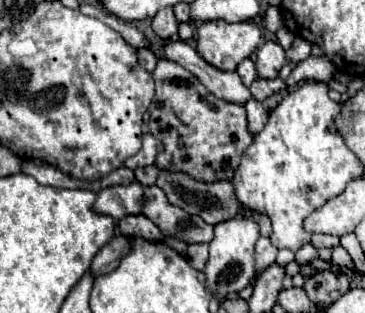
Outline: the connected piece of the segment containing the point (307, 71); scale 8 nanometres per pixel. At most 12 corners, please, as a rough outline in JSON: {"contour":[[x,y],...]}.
{"contour":[[326,56],[296,64],[286,84],[302,80],[330,82],[336,66]]}

